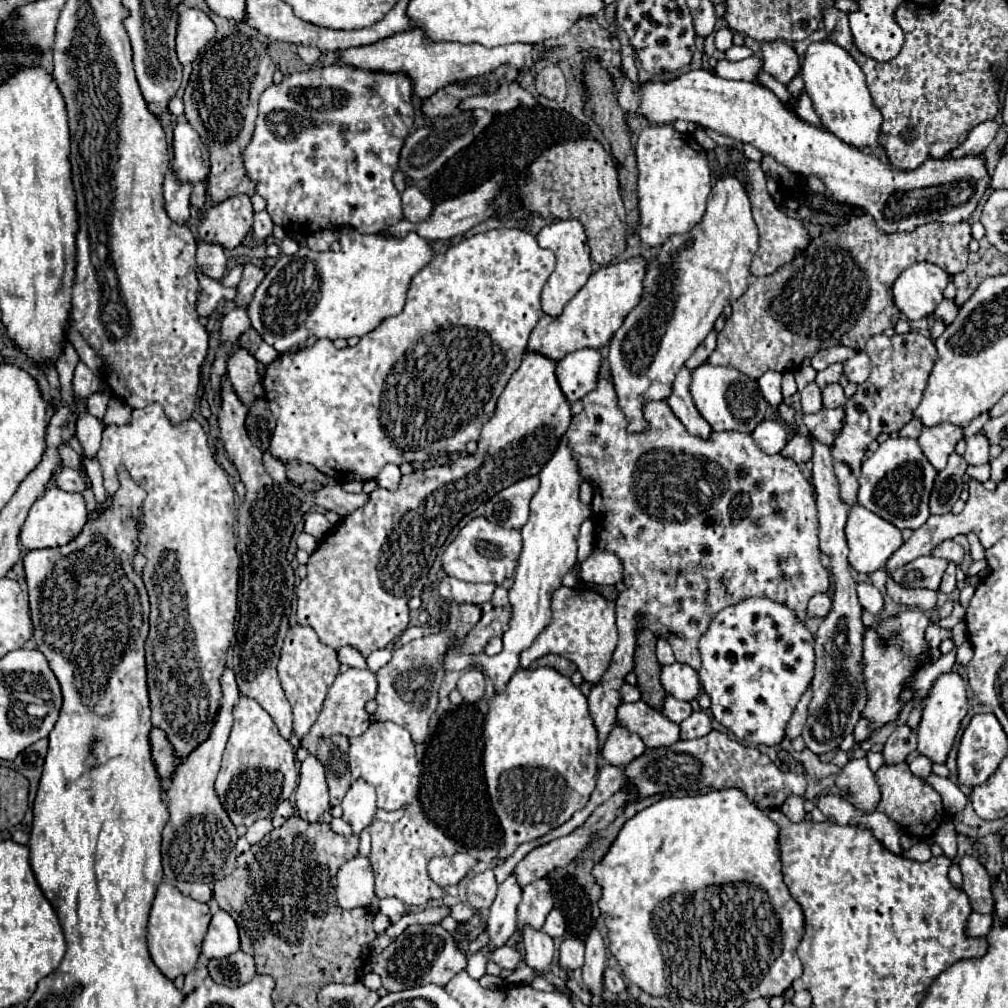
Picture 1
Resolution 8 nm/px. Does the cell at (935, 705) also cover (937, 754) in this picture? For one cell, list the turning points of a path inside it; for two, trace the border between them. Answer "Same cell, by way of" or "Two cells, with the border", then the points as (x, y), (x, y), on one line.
Same cell, by way of (934, 731)

